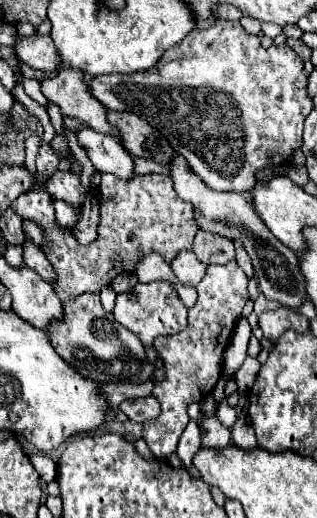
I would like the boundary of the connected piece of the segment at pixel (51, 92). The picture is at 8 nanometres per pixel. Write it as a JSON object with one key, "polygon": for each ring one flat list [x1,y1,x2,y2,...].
{"polygon":[[63,66,55,78,41,80,41,92,51,104,59,106,63,116,75,118,99,134,117,136,119,142,123,142,123,136,107,122,107,110,89,94,83,76,85,74,81,70]]}

